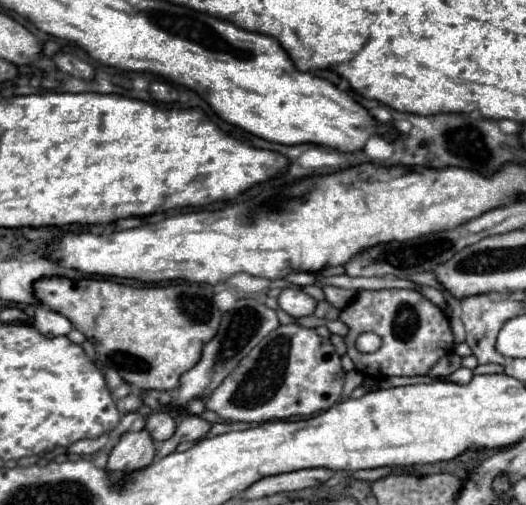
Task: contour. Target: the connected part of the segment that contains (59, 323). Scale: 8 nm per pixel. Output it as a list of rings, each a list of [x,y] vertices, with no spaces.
[[[37,307],[37,309],[35,309],[33,325],[37,327],[39,333],[43,333],[43,335],[47,335],[47,337],[67,335],[67,333],[71,331],[69,319],[65,319],[61,313],[55,313],[55,311],[47,309],[47,307]]]

